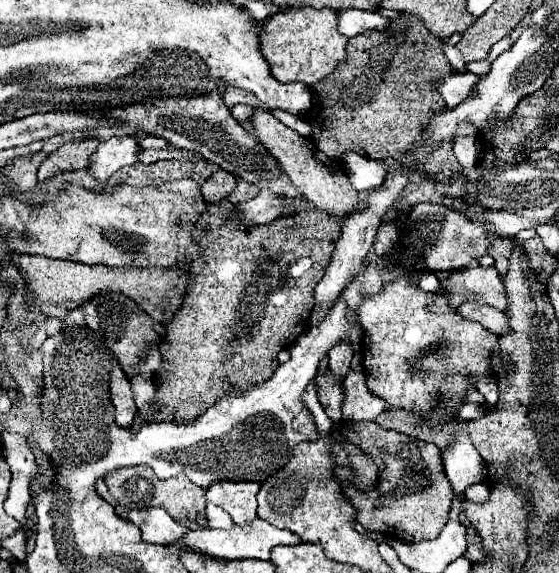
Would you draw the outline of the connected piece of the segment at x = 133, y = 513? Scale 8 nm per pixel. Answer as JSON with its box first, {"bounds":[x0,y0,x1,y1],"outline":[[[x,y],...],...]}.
{"bounds":[127,507,187,545],"outline":[[[145,507],[145,509],[131,509],[127,513],[129,521],[133,521],[141,533],[143,541],[155,543],[155,545],[171,545],[183,533],[187,533],[185,527],[181,527],[165,509],[161,507]]]}

